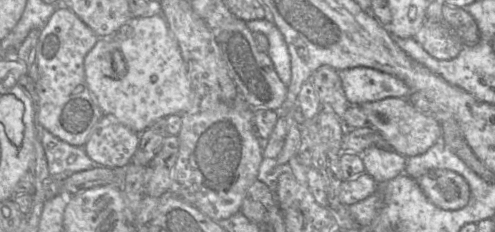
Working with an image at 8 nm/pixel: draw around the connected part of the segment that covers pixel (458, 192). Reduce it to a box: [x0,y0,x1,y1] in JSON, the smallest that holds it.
[415,169,469,210]

